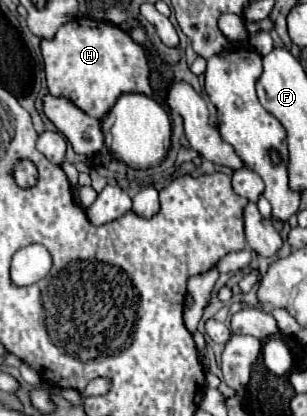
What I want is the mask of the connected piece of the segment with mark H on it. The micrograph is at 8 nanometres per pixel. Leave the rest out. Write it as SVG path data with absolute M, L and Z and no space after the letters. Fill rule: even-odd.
M76 17L62 25L52 41L42 41L42 55L50 93L72 101L94 119L102 119L124 93L152 95L150 67L144 49L112 23L92 17Z

